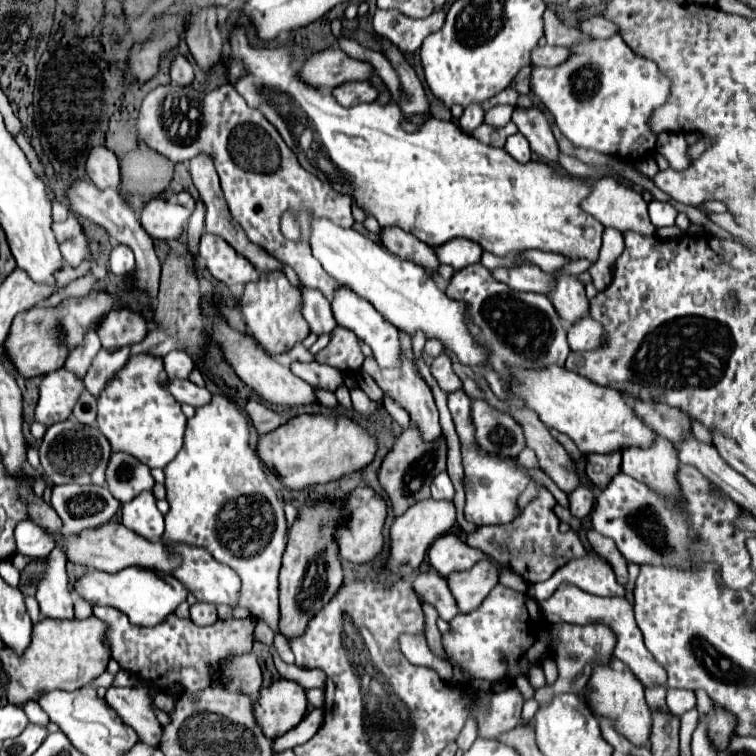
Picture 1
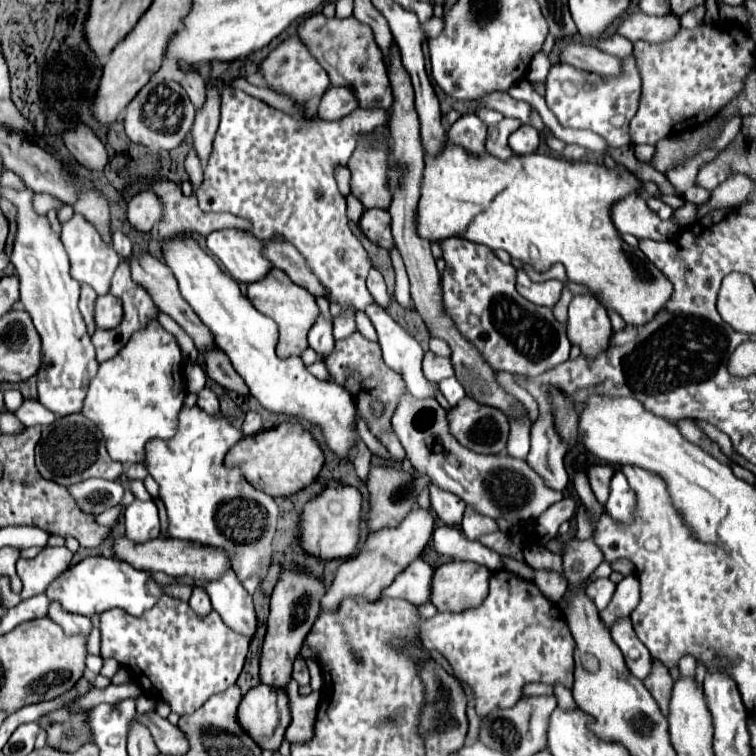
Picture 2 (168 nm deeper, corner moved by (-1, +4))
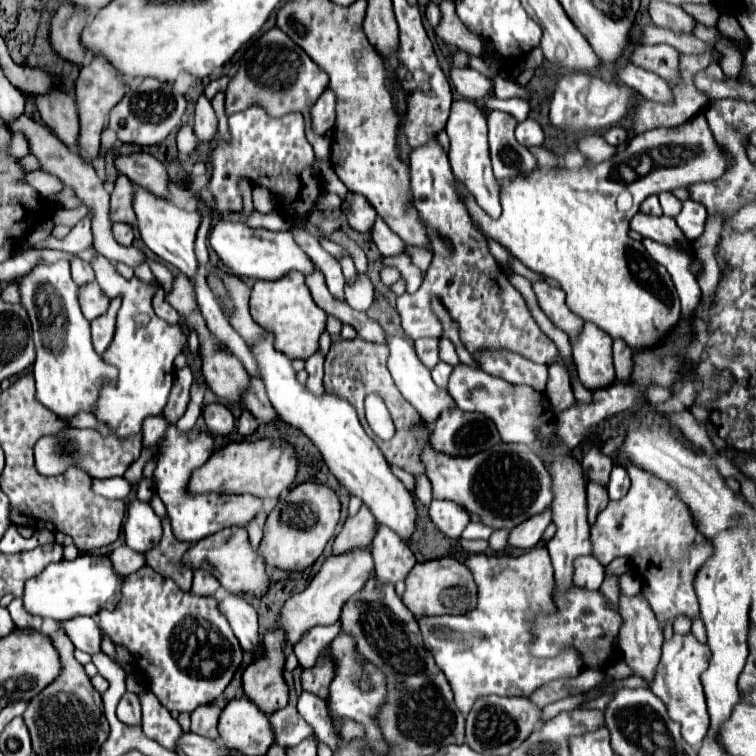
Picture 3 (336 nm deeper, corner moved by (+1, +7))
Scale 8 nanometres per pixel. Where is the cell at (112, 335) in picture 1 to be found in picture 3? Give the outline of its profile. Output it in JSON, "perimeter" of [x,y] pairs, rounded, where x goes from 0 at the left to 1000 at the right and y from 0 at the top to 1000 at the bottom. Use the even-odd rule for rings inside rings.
{"perimeter":[[[127,372],[122,374],[114,374],[111,380],[103,382],[103,398],[106,398],[106,406],[108,406],[108,414],[116,425],[132,419],[143,403],[146,403],[146,396],[135,388],[135,382],[130,380]]]}

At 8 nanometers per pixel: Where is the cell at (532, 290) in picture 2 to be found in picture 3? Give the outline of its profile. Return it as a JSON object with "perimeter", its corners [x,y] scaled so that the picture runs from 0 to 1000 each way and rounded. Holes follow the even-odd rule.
{"perimeter":[[[709,372],[704,380],[706,380],[712,401],[714,401],[717,411],[725,417],[725,422],[738,435],[743,435],[754,448],[765,446],[772,433],[772,425],[754,411],[754,406],[746,398],[746,393],[749,393],[746,385],[741,385],[741,380],[728,380],[722,372]]]}

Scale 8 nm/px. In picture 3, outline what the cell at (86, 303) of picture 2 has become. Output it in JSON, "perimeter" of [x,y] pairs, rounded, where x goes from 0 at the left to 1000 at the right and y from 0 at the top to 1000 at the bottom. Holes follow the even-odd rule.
{"perimeter":[[[95,340],[93,353],[95,353],[95,369],[101,372],[101,377],[111,377],[111,374],[124,372],[124,358],[122,358],[122,351],[116,345]]]}

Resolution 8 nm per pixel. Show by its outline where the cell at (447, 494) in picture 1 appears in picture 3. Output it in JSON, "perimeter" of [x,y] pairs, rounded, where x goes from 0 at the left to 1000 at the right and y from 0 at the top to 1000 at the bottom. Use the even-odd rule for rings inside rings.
{"perimeter":[[[574,660],[569,668],[569,687],[595,713],[606,713],[622,692],[622,684],[603,665],[579,660]]]}

